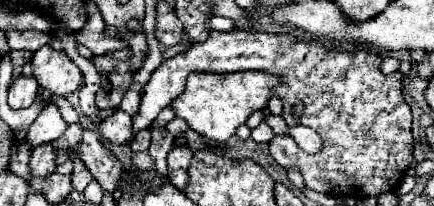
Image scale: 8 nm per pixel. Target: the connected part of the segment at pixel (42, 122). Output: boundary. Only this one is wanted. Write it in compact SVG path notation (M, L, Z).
M49 102L41 110L37 120L31 124L31 128L27 132L27 142L31 144L31 148L47 144L47 142L53 142L65 132L65 128L67 128L67 124L63 122L57 106L53 102Z

